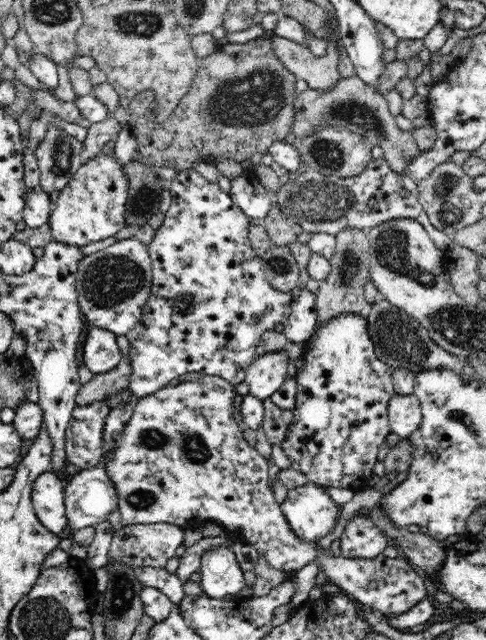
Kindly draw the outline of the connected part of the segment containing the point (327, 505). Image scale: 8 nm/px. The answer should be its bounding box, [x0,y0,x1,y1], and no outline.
[280,483,341,543]

